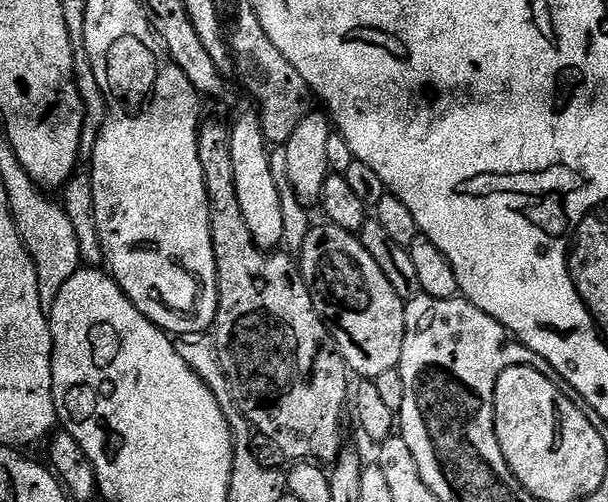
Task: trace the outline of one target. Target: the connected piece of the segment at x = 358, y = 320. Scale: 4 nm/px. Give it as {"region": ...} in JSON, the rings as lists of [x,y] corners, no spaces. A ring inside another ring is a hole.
{"region":[[[330,223],[322,224],[312,224],[303,244],[301,268],[311,289],[315,310],[329,326],[344,366],[352,374],[360,373],[358,376],[363,379],[398,369],[405,343],[404,298],[393,291],[393,283],[385,279],[385,271],[377,267],[373,255],[365,251],[356,234]]]}

